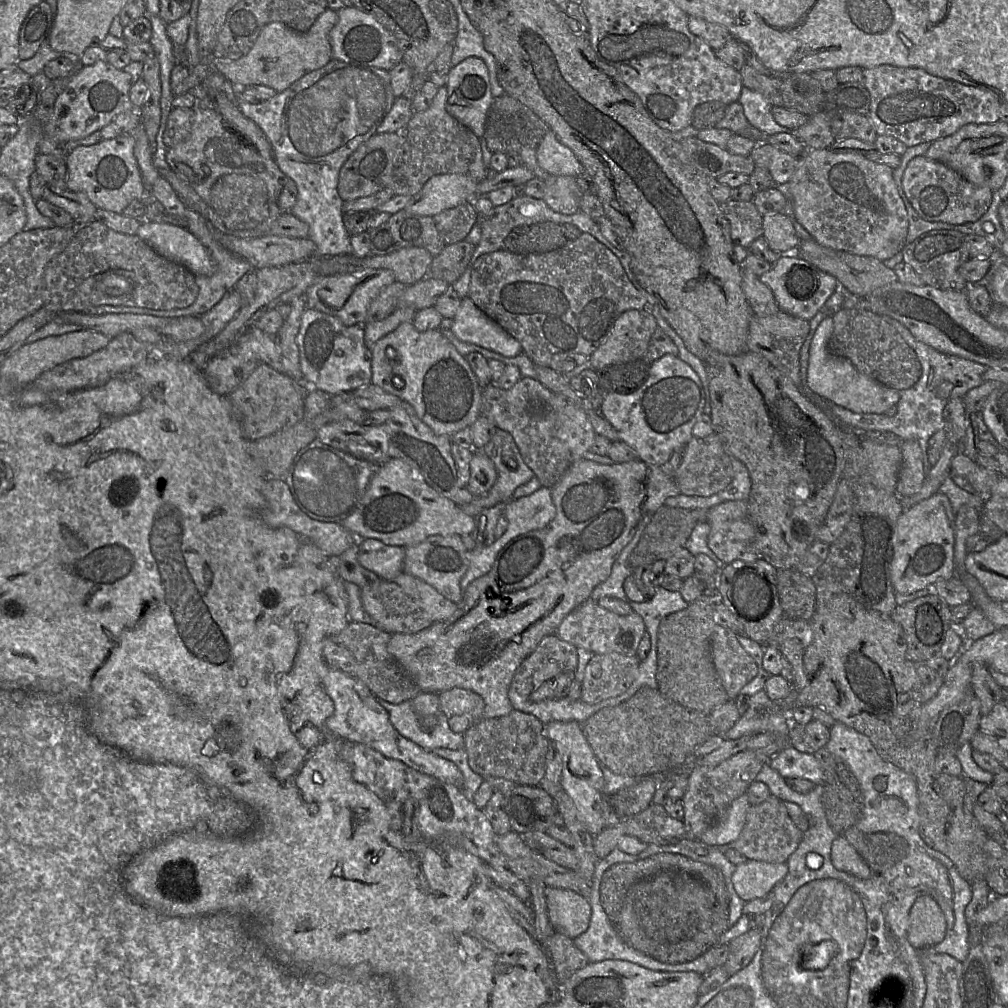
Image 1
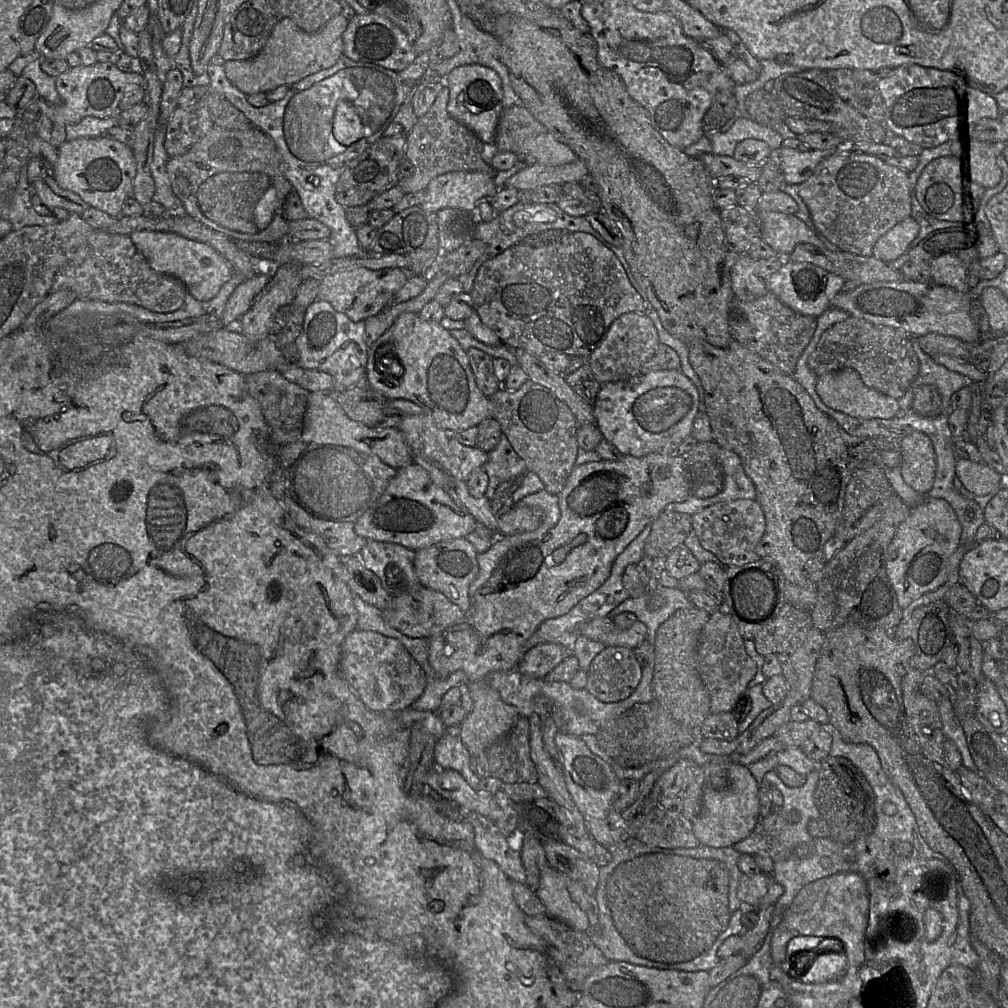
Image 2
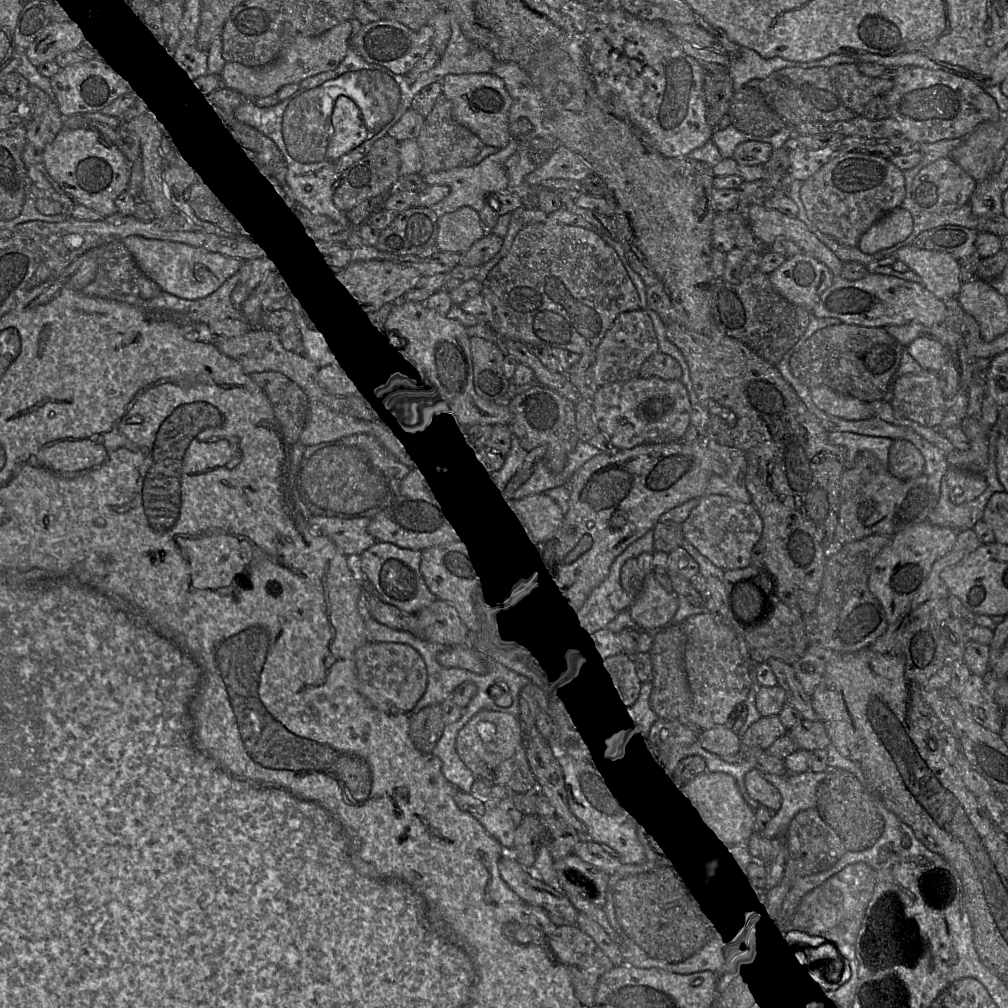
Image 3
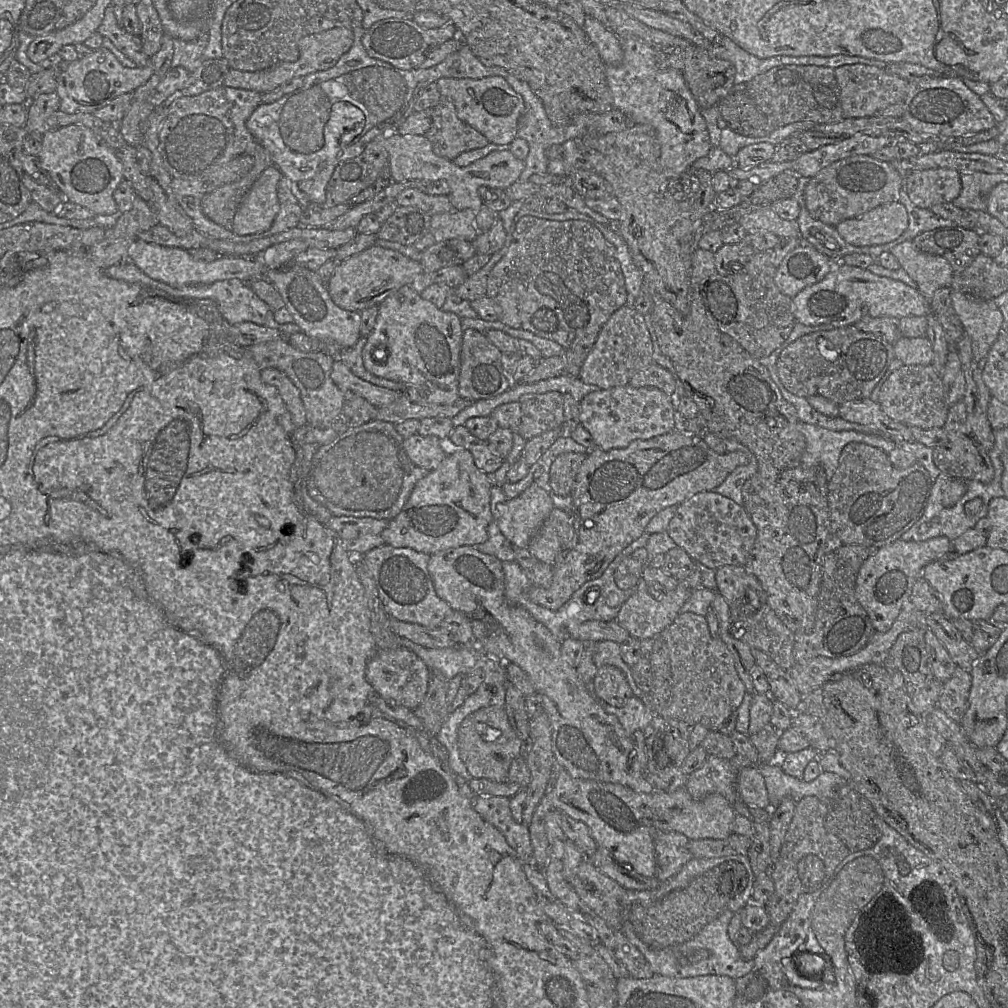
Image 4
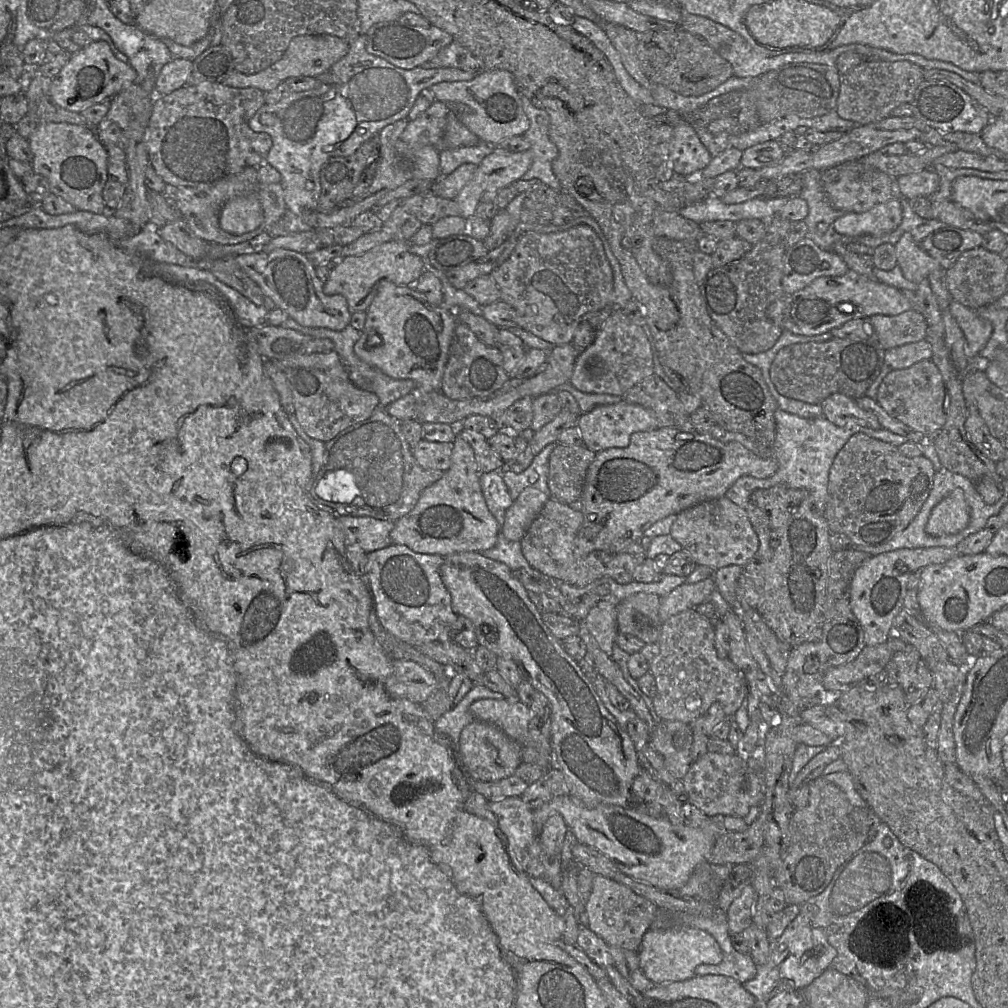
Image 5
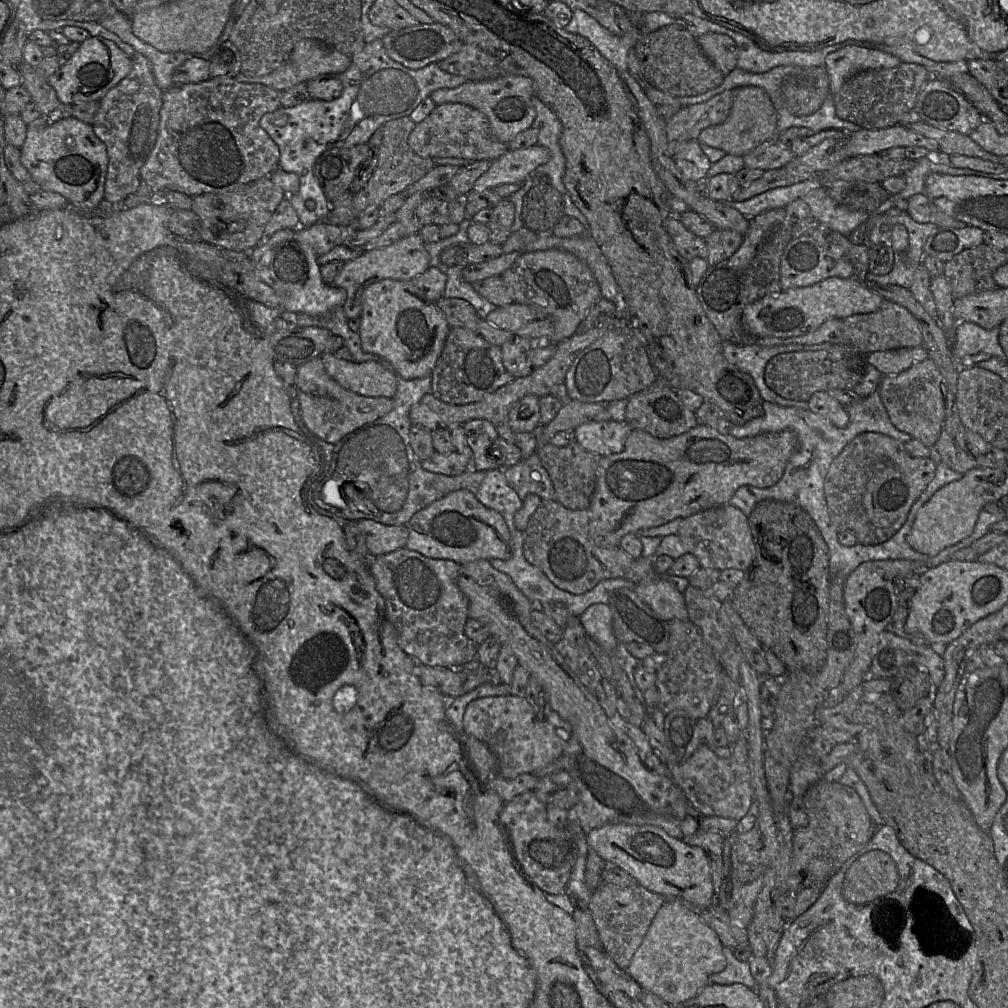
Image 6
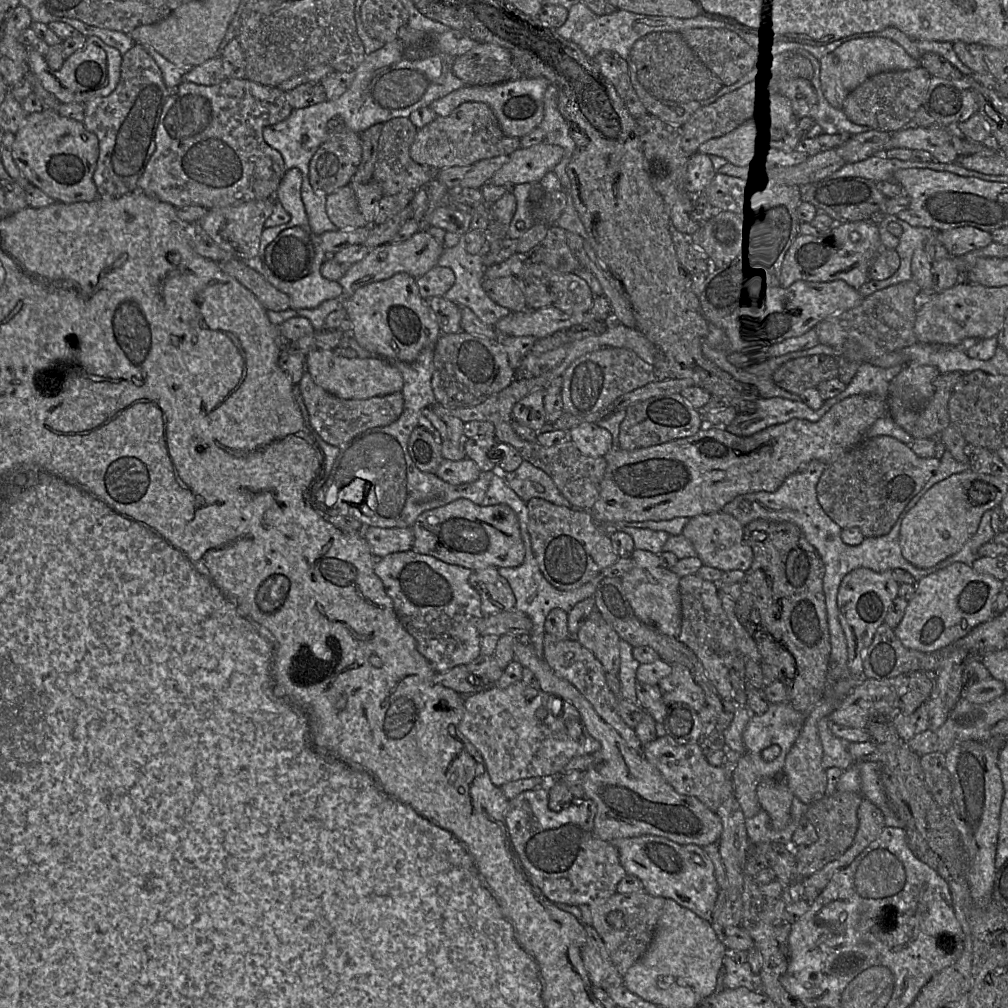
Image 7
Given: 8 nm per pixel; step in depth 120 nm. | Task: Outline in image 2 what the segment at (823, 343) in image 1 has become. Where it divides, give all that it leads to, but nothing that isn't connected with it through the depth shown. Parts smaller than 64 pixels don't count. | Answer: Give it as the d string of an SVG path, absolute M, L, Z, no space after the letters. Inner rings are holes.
M844 368L818 376L815 389L817 395L827 407L854 418L889 419L896 416L899 411L897 399L867 387L862 382L859 374L851 368Z

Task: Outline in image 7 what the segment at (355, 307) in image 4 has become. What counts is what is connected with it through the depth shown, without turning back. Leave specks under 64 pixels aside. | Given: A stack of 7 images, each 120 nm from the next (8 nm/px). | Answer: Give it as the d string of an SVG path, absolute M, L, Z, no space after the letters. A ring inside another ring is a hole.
M417 231L406 241L401 243L386 243L369 249L367 255L361 260L350 265L348 271L338 280L342 287L341 307L331 312L325 319L325 329L339 329L343 320L347 319L347 312L342 306L342 301L351 297L355 291L369 283L379 282L391 278L397 273L406 273L419 278L437 266L444 246L437 241L427 231Z

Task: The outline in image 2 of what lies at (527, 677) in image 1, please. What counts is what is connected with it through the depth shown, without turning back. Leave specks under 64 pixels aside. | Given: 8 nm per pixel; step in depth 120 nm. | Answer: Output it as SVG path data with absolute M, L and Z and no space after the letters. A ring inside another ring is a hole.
M539 644L525 652L517 669L522 675L530 678L545 678L569 654L572 653L560 644Z

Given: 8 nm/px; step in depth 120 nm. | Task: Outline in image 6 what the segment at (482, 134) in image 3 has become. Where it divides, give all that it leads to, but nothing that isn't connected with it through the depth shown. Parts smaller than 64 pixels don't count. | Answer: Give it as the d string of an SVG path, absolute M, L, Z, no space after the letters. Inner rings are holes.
M500 76L486 81L466 81L455 88L440 88L430 94L436 104L461 103L482 112L488 119L492 135L503 143L510 142L518 133L532 128L536 112L532 104L533 82L525 76Z

